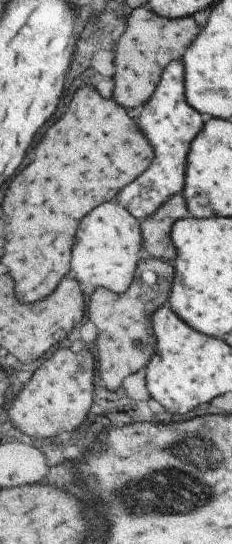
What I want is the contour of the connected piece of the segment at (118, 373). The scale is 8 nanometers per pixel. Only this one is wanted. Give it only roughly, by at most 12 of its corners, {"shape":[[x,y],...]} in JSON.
{"shape":[[146,256],[124,293],[95,288],[100,375],[116,391],[157,352],[177,271]]}

